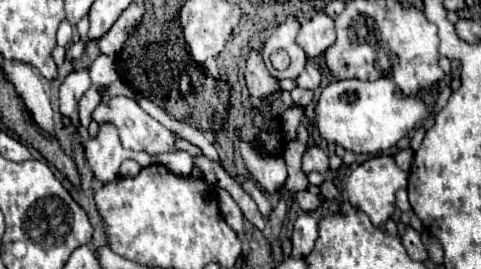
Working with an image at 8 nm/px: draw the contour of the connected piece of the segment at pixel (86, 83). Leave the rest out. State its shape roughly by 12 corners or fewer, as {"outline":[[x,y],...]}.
{"outline":[[87,68],[65,76],[59,110],[79,128],[79,98],[89,90]]}

